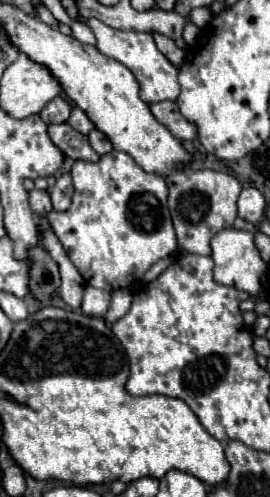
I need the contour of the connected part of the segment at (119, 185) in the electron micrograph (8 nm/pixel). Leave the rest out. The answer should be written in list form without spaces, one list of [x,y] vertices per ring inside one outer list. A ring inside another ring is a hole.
[[[111,151],[103,155],[99,163],[75,161],[71,169],[71,177],[75,187],[71,207],[63,213],[51,211],[47,215],[47,221],[51,223],[71,263],[79,269],[79,273],[87,283],[103,291],[129,287],[131,279],[141,279],[155,261],[175,253],[177,239],[167,209],[167,185],[161,175],[143,171],[127,153]]]

